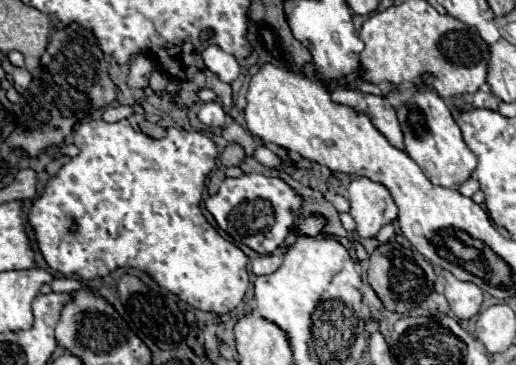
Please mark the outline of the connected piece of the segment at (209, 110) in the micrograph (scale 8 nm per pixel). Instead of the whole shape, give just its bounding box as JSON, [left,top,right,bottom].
[199,101,225,127]

